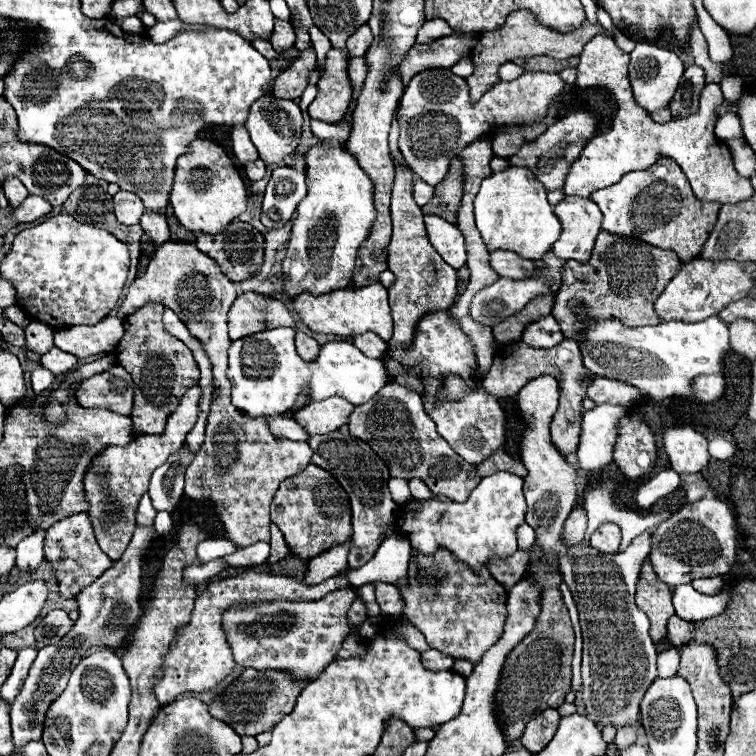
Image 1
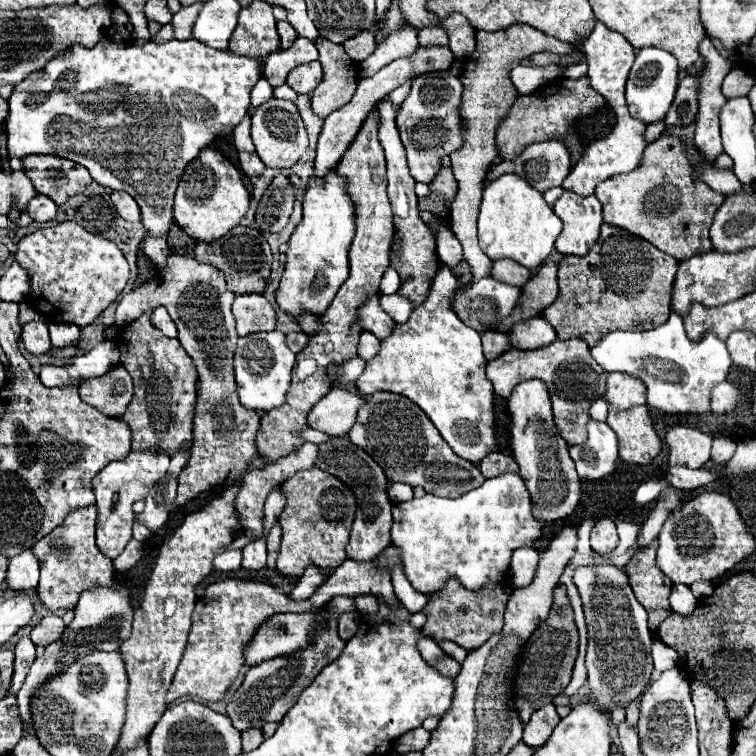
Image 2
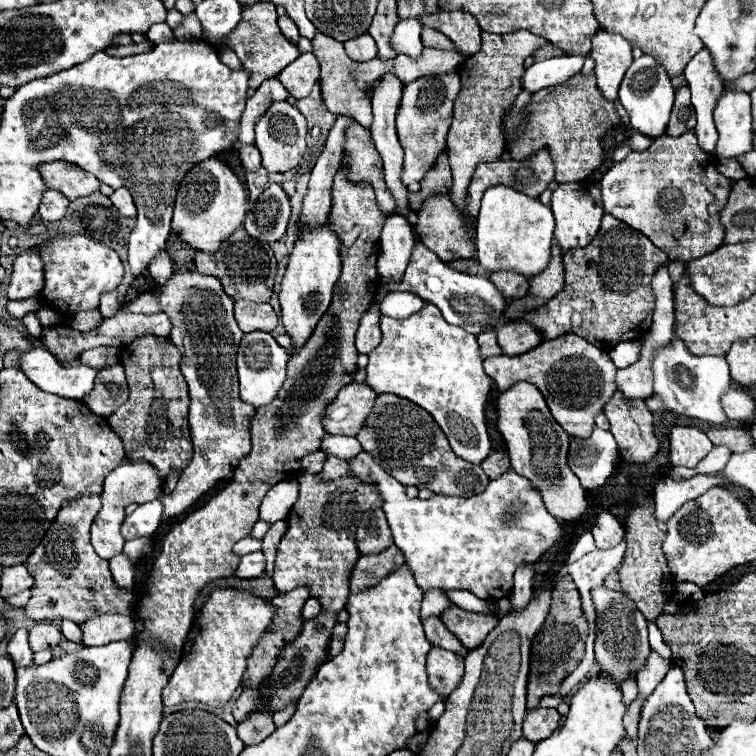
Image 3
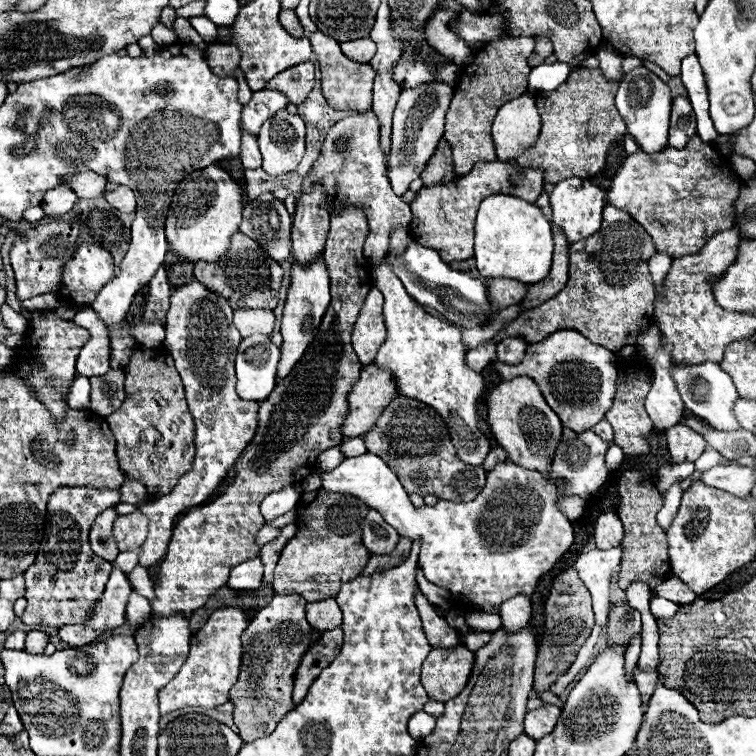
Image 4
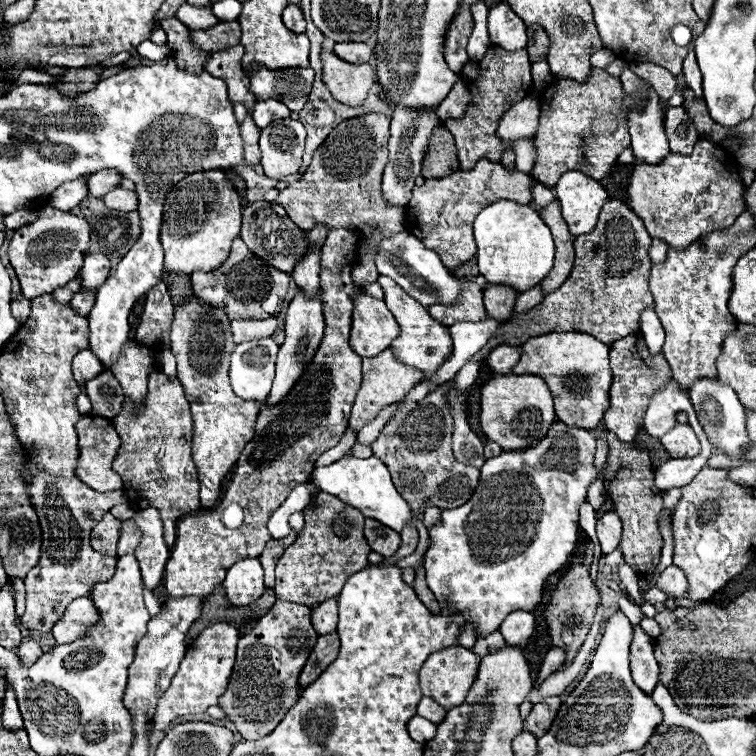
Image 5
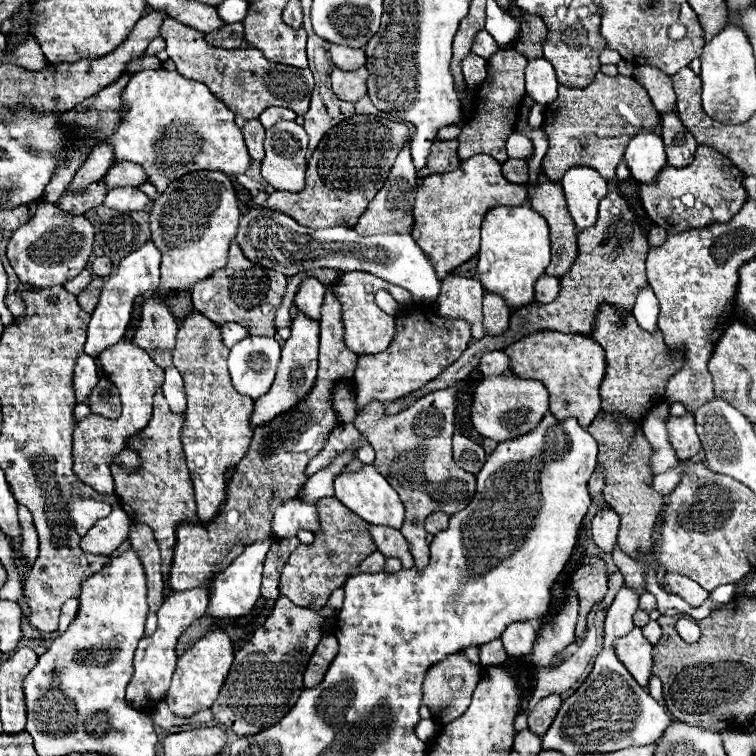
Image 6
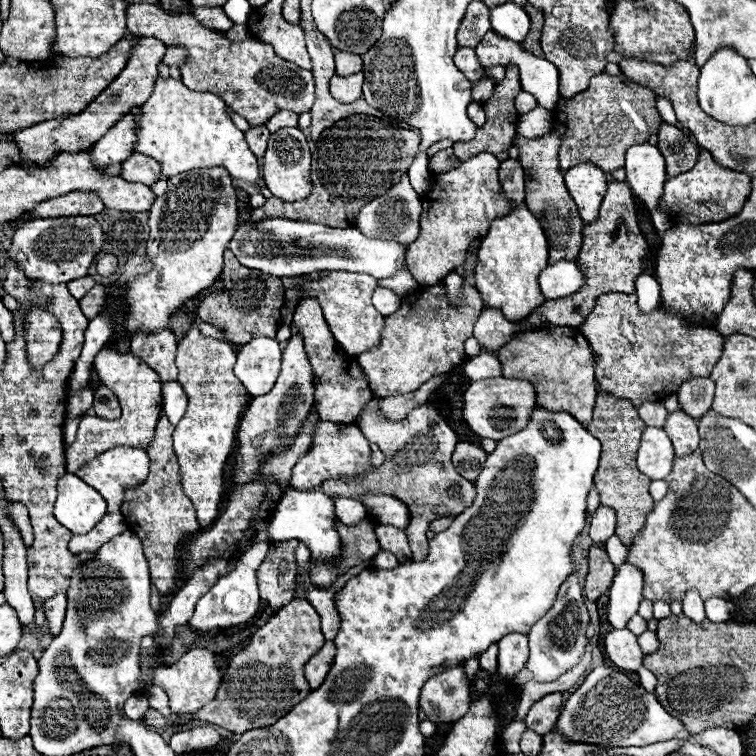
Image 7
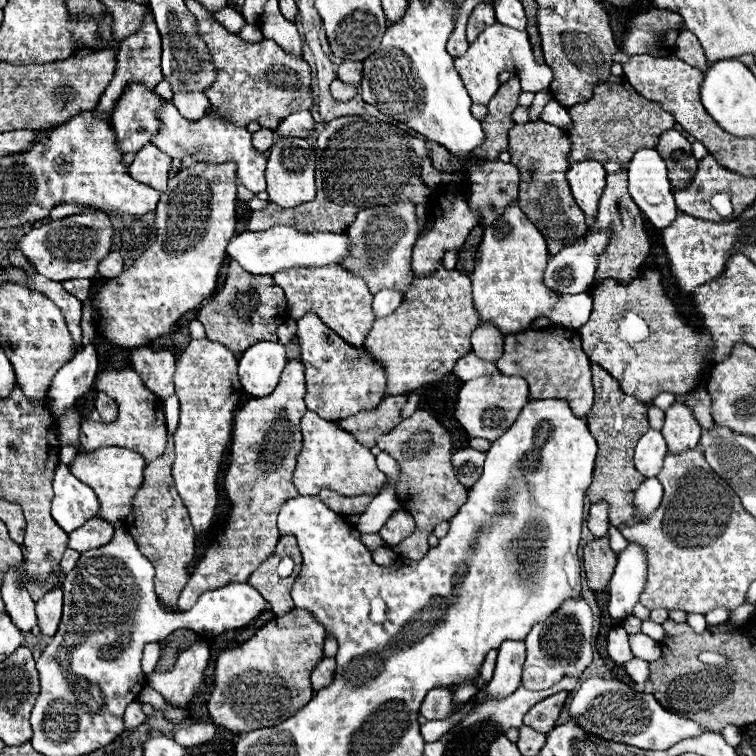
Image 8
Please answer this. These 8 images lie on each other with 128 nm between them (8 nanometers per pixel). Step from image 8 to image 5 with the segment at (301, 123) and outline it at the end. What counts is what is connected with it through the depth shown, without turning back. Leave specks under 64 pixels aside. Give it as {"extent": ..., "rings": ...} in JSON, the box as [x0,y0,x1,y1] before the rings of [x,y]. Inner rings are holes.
{"extent":[252,100,290,128],"rings":[[[264,100],[264,102],[256,102],[254,106],[254,112],[252,112],[252,118],[256,122],[258,128],[266,128],[272,120],[276,118],[288,118],[290,116],[290,110],[278,102],[278,100]]]}

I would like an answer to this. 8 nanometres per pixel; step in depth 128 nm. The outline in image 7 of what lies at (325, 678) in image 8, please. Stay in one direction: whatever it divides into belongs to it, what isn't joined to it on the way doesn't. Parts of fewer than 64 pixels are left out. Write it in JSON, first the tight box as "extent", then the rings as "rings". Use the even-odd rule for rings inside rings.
{"extent":[304,640,336,690],"rings":[[[328,640],[322,646],[322,650],[314,658],[310,658],[310,662],[304,666],[304,674],[306,674],[306,680],[310,682],[310,690],[316,690],[324,682],[330,666],[332,666],[334,654],[336,654],[336,646],[334,646],[334,642]]]}

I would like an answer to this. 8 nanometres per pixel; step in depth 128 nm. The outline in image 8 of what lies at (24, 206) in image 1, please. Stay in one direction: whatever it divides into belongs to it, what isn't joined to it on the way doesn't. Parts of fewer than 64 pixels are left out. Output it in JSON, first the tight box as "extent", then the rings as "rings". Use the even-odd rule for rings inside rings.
{"extent":[112,82,166,154],"rings":[[[132,82],[124,88],[112,112],[112,128],[118,136],[118,148],[124,154],[144,148],[144,144],[156,136],[162,126],[158,108],[162,110],[164,104],[166,100],[140,82]]]}

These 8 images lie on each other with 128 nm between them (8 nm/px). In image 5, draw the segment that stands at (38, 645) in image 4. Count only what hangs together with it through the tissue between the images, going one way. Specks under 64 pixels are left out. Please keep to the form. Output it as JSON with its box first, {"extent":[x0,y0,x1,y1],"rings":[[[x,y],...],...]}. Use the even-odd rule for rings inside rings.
{"extent":[18,640,42,666],"rings":[[[24,640],[20,646],[18,646],[18,656],[20,656],[20,662],[24,666],[32,666],[38,658],[40,658],[42,650],[40,650],[40,644],[34,642],[34,640]]]}

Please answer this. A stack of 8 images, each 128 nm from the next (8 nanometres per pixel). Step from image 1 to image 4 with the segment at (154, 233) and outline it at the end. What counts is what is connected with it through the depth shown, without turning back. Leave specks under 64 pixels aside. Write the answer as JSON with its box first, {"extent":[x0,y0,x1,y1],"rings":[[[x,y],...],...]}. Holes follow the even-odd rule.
{"extent":[144,268,170,322],"rings":[[[160,268],[156,272],[156,276],[150,280],[148,284],[150,292],[148,292],[148,302],[146,302],[146,310],[144,310],[144,322],[162,322],[166,320],[166,312],[170,306],[170,286],[166,280],[166,270]]]}

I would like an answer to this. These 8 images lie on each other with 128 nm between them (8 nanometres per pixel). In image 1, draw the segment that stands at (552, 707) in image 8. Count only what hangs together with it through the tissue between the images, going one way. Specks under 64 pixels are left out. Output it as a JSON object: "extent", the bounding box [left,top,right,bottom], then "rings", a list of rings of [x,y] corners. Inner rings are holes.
{"extent":[522,708,562,752],"rings":[[[548,708],[542,714],[538,714],[534,720],[530,720],[526,724],[526,730],[522,734],[522,744],[530,752],[540,752],[552,740],[552,736],[556,734],[560,718],[562,716],[554,708]]]}

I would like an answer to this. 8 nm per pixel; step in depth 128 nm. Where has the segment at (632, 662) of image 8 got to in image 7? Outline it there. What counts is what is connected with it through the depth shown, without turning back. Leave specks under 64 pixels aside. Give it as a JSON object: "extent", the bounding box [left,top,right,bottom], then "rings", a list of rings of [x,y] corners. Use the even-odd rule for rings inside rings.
{"extent":[636,668,656,690],"rings":[[[638,668],[638,672],[636,672],[638,676],[640,676],[640,684],[642,684],[642,688],[646,688],[646,690],[654,690],[654,686],[656,686],[656,676],[652,674],[652,672],[648,672],[646,668]]]}

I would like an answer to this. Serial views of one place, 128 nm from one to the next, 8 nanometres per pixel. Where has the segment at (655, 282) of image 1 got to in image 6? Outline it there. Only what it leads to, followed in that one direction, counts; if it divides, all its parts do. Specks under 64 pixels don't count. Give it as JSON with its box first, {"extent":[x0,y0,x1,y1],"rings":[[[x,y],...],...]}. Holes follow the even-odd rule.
{"extent":[406,190,650,404],"rings":[[[610,190],[606,194],[606,198],[600,200],[600,212],[598,212],[596,224],[578,234],[578,258],[572,264],[572,268],[568,270],[568,274],[562,278],[562,290],[560,290],[558,298],[544,306],[540,306],[538,302],[532,302],[532,304],[512,312],[510,326],[504,334],[484,336],[482,340],[470,344],[462,352],[462,356],[456,362],[452,362],[440,376],[436,376],[434,380],[424,384],[416,392],[408,394],[406,398],[410,400],[410,404],[414,404],[416,400],[420,400],[422,396],[426,396],[430,392],[444,390],[444,388],[456,384],[458,380],[464,380],[476,368],[476,364],[480,362],[480,356],[484,352],[504,350],[506,346],[518,342],[520,338],[524,338],[528,334],[536,334],[542,330],[560,330],[566,334],[588,334],[594,324],[594,316],[596,316],[600,302],[612,302],[614,306],[618,306],[622,310],[632,310],[636,294],[642,288],[642,284],[646,282],[644,260],[646,260],[648,250],[650,250],[648,240],[646,240],[642,228],[636,224],[636,218],[630,212],[626,200],[620,196],[618,190]]]}

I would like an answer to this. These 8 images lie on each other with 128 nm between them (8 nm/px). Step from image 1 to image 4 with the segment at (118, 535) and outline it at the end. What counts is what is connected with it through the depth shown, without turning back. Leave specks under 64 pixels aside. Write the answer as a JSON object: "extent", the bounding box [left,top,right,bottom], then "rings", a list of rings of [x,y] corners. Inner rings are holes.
{"extent":[90,478,148,562],"rings":[[[126,478],[126,484],[120,486],[120,494],[122,494],[122,502],[130,502],[130,504],[144,504],[148,500],[144,484],[138,484],[138,480]],[[114,508],[104,510],[96,518],[96,522],[94,522],[92,530],[90,530],[90,544],[92,544],[94,554],[106,558],[108,562],[112,562],[118,556],[118,546],[116,546],[116,540],[112,536],[112,524],[114,524],[116,516],[118,514],[116,514]]]}

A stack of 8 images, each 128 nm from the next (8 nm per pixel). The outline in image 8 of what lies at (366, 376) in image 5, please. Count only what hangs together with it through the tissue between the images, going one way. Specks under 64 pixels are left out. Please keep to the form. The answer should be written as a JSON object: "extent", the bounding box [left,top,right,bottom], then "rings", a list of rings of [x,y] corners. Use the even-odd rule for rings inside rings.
{"extent":[364,262,480,396],"rings":[[[440,262],[430,276],[414,276],[410,288],[404,294],[404,302],[388,318],[378,318],[366,336],[364,348],[382,364],[386,370],[386,390],[390,396],[412,392],[428,382],[440,380],[450,374],[456,360],[470,352],[470,334],[478,328],[480,320],[472,308],[472,286],[466,274],[458,270],[446,270]]]}

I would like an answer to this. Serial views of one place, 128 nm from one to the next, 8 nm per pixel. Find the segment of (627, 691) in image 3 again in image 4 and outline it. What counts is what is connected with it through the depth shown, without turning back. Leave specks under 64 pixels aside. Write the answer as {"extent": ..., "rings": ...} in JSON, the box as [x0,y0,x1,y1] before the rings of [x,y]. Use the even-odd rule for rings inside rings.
{"extent":[626,636,640,678],"rings":[[[634,636],[628,644],[628,650],[626,650],[626,670],[628,670],[628,676],[632,678],[634,676],[634,666],[638,662],[638,656],[640,656],[640,636]]]}

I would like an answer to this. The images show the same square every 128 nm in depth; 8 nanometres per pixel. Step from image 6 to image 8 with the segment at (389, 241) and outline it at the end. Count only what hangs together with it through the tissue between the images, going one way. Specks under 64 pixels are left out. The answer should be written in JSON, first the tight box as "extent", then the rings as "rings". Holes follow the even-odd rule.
{"extent":[226,226,350,274],"rings":[[[274,226],[264,232],[242,232],[234,236],[226,248],[226,254],[236,260],[250,274],[274,274],[280,270],[288,270],[294,266],[324,266],[338,264],[350,250],[346,234],[332,232],[298,232],[290,226]]]}

